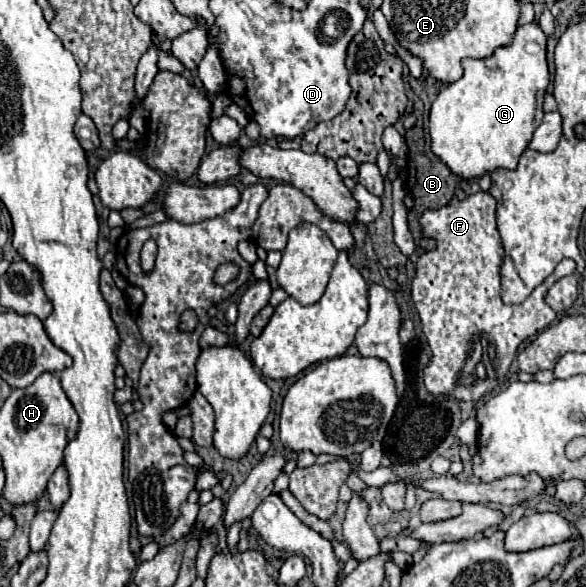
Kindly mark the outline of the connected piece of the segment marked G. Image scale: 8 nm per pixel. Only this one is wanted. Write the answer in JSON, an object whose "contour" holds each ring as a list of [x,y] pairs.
{"contour":[[[531,22],[519,26],[515,30],[511,44],[503,48],[495,48],[495,52],[489,58],[463,60],[463,76],[439,92],[429,114],[431,150],[457,176],[471,180],[471,178],[479,178],[485,172],[493,172],[497,168],[513,170],[517,166],[535,128],[543,120],[543,96],[549,86],[549,68],[547,68],[545,54],[547,54],[547,36],[539,28],[539,24]]]}

